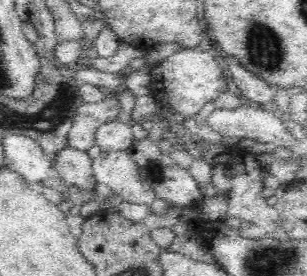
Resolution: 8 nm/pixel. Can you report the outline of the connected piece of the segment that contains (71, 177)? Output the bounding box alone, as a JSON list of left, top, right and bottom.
[55,147,96,191]

